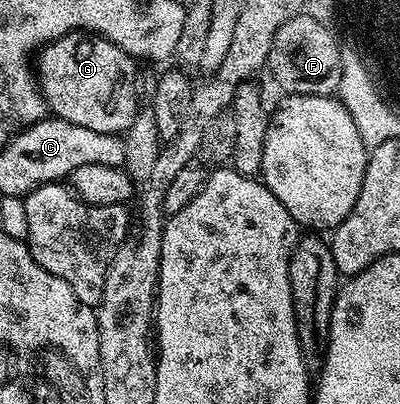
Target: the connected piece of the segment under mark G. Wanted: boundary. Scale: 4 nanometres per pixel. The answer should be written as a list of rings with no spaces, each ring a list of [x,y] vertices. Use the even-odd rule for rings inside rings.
[[[70,32],[51,44],[44,44],[37,53],[37,83],[43,101],[52,117],[69,122],[73,126],[86,126],[89,130],[101,130],[123,134],[141,109],[140,81],[135,74],[136,57],[121,46],[109,42],[104,36]]]

